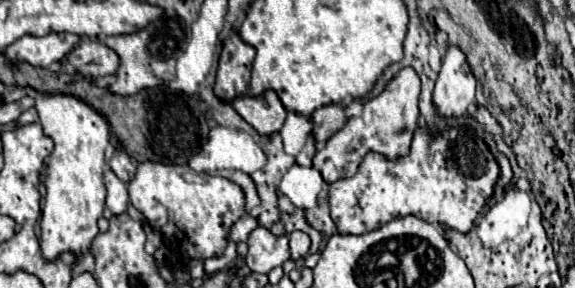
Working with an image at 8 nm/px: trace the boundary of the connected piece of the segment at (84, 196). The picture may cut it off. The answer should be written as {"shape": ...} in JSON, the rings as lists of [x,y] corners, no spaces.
{"shape":[[[30,87],[18,89],[16,93],[28,93],[36,99],[36,109],[38,109],[44,133],[48,137],[52,137],[52,141],[54,141],[54,151],[48,159],[48,171],[46,171],[46,203],[44,203],[44,209],[42,209],[42,219],[40,219],[42,257],[48,263],[58,261],[62,253],[72,253],[74,257],[80,257],[82,253],[92,249],[92,241],[100,233],[98,231],[98,219],[102,217],[104,199],[106,199],[106,189],[104,189],[104,181],[102,181],[104,153],[106,153],[106,147],[110,145],[108,123],[104,121],[104,117],[100,117],[100,113],[96,113],[90,105],[86,105],[78,97],[42,95],[42,93],[36,93]]]}

